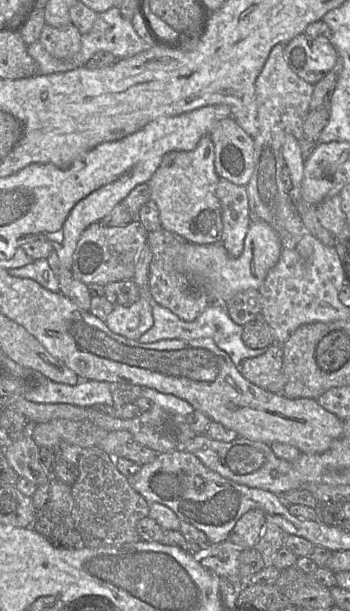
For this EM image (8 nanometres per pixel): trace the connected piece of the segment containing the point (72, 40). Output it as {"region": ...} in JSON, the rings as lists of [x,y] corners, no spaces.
{"region":[[[73,23],[61,27],[46,24],[38,41],[53,57],[71,59],[81,48],[81,36],[79,29]]]}

